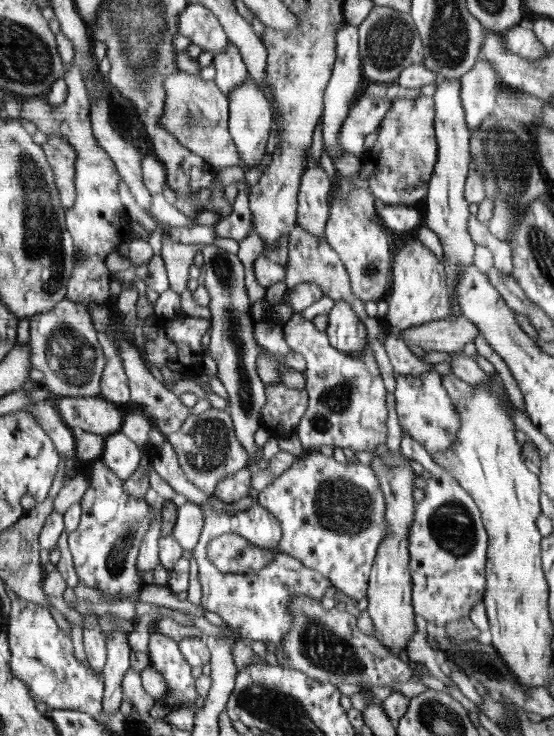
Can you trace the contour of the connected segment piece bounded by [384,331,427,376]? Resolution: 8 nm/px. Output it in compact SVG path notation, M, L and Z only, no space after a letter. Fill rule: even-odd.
M391 331L386 335L384 348L396 374L419 376L422 368L425 369L427 367L420 358L416 358L412 351L410 351L397 331Z

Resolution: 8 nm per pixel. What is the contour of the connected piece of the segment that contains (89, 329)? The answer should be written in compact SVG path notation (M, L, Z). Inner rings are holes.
M65 298L51 311L32 316L29 319L29 334L31 366L44 374L41 387L46 388L54 396L54 399L102 395L103 368L107 365L107 355L103 351L103 345L99 340L92 314L85 304Z

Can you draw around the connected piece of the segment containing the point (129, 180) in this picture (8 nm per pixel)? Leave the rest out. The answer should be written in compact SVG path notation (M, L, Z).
M96 98L89 102L91 127L100 148L106 151L114 164L114 169L129 186L136 202L151 214L154 196L144 186L141 172L142 154L111 126L107 98Z

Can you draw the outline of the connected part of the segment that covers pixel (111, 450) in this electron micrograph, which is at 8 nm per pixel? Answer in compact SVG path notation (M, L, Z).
M121 431L105 438L101 460L120 478L128 480L140 464L141 449Z

